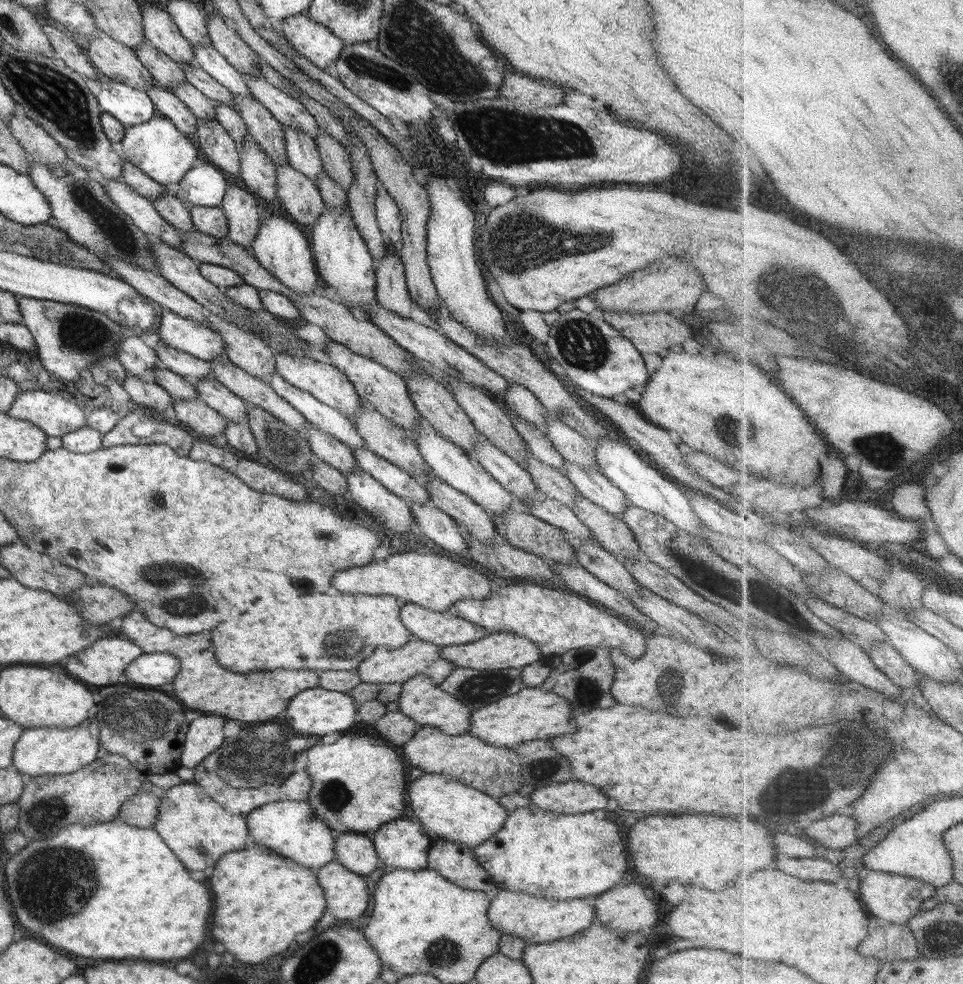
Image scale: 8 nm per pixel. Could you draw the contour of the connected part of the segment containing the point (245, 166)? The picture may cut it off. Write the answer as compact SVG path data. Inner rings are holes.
M246 136L239 152L240 178L248 190L259 199L276 200L276 168L272 158L250 136Z

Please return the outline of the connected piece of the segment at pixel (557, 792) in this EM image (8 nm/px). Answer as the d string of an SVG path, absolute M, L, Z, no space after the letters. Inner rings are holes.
M574 780L550 783L534 789L528 797L532 805L556 814L584 814L602 810L610 802L596 786Z

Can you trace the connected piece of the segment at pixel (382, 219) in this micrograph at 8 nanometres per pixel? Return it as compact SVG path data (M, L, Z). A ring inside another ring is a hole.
M378 184L378 192L375 195L375 214L378 227L386 235L388 245L399 248L401 243L401 215L396 202L383 184Z

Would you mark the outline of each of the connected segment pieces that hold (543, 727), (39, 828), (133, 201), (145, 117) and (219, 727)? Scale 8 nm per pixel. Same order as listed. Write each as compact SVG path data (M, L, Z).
M525 687L517 694L499 698L497 702L472 712L468 733L497 748L513 748L522 742L572 733L576 730L576 725L570 723L573 718L573 708L568 699L540 687Z
M107 753L102 758L96 757L96 760L76 772L31 777L17 800L20 806L20 818L17 828L28 837L28 840L44 840L68 825L80 823L90 826L116 820L122 804L130 796L140 791L144 782L146 782L146 774L136 770L136 767L132 766L128 758L118 753Z
M108 179L105 190L109 200L132 219L132 223L142 233L181 250L180 232L172 224L165 222L152 205L152 200L137 194L123 180Z
M114 79L89 80L88 85L101 111L111 114L125 127L147 123L158 114L155 104L144 91Z
M201 714L192 720L180 756L181 766L194 768L218 749L225 740L224 724L227 720L216 714Z

